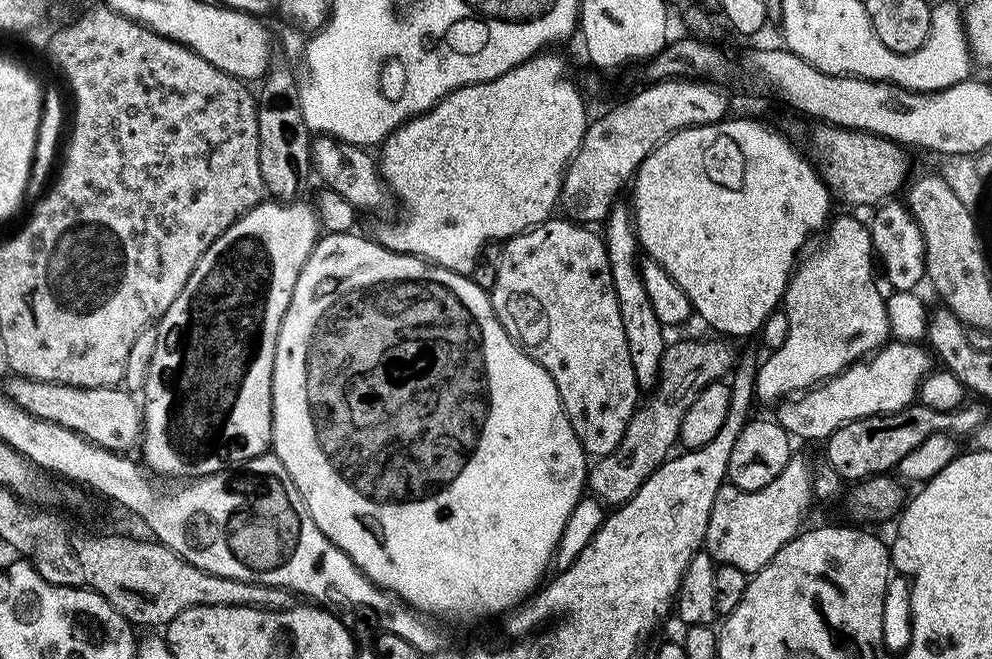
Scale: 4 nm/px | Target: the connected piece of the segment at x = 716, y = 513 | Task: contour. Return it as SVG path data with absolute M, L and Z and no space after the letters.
M793 458L762 490L747 492L730 483L724 485L714 494L714 506L710 508L710 522L706 526L703 547L711 554L717 565L738 566L738 570L749 574L761 572L805 527L804 515L808 507L814 504L812 493L814 472L800 458Z

